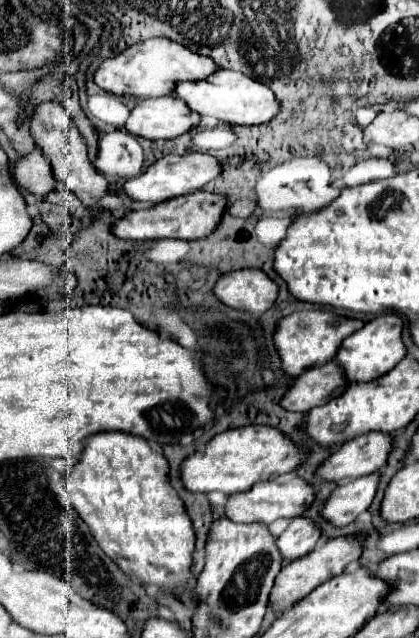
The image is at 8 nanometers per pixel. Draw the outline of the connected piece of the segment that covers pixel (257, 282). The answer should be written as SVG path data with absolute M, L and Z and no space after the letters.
M243 268L223 274L213 292L231 308L261 316L275 304L279 296L279 284L261 268Z

